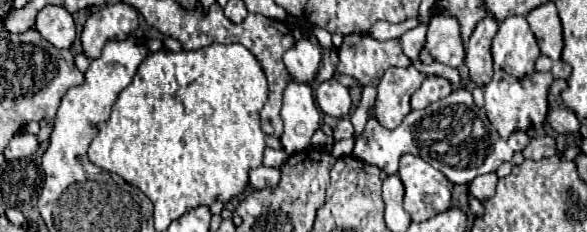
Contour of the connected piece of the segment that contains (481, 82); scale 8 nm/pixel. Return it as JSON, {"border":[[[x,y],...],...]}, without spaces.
{"border":[[[485,16],[467,42],[465,66],[469,68],[469,76],[477,86],[485,86],[493,76],[493,60],[491,60],[491,40],[499,28],[499,22],[493,16]]]}

